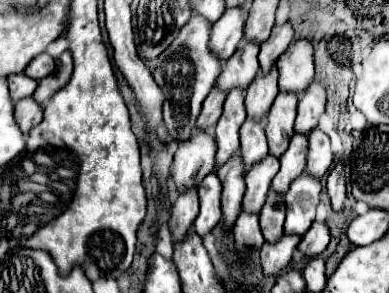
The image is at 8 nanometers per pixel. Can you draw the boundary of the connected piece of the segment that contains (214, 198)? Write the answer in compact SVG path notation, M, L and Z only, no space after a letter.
M209 173L199 183L199 203L201 211L193 221L193 231L203 237L221 221L221 181L215 173Z

